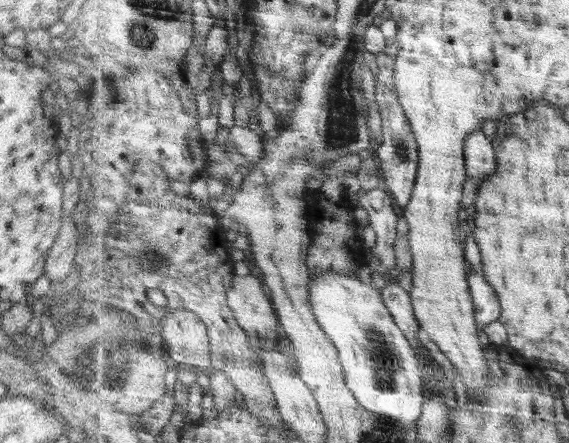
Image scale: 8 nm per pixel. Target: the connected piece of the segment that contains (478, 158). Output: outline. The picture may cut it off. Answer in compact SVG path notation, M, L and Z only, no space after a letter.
M482 130L473 132L466 140L466 165L468 178L479 179L479 186L499 172L494 141Z

